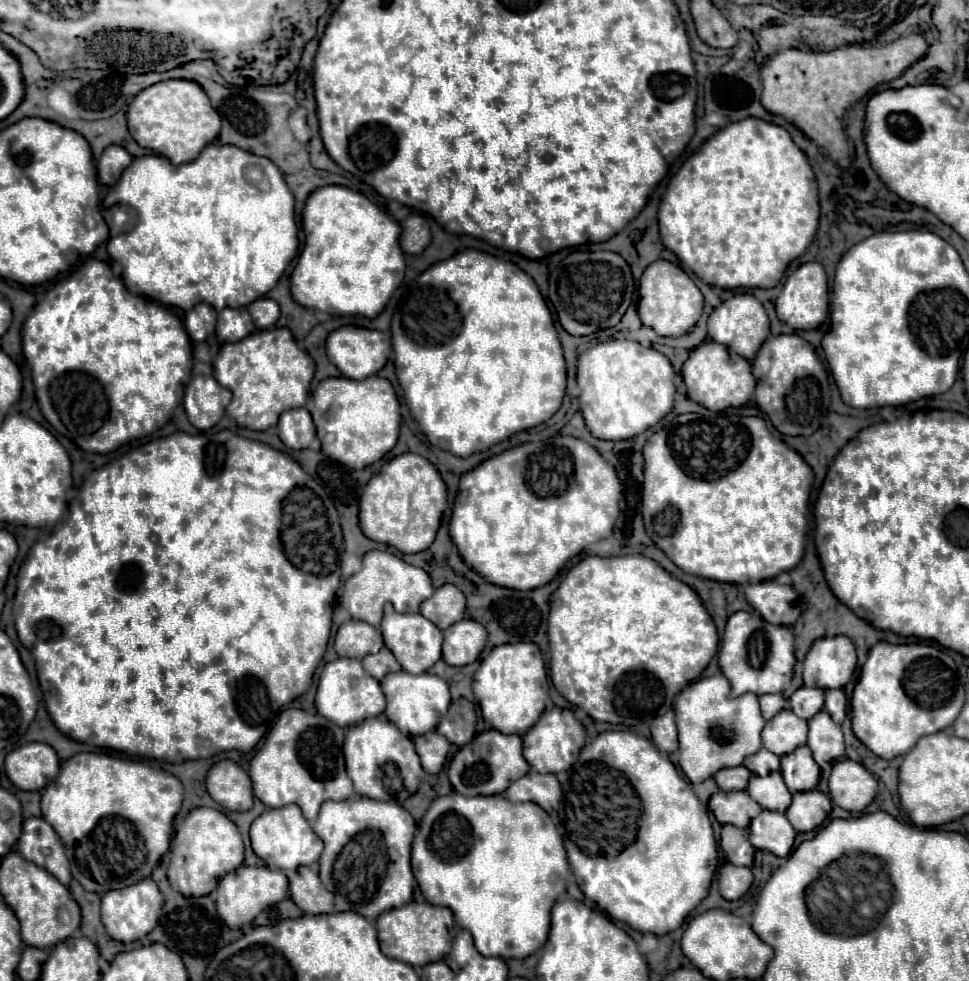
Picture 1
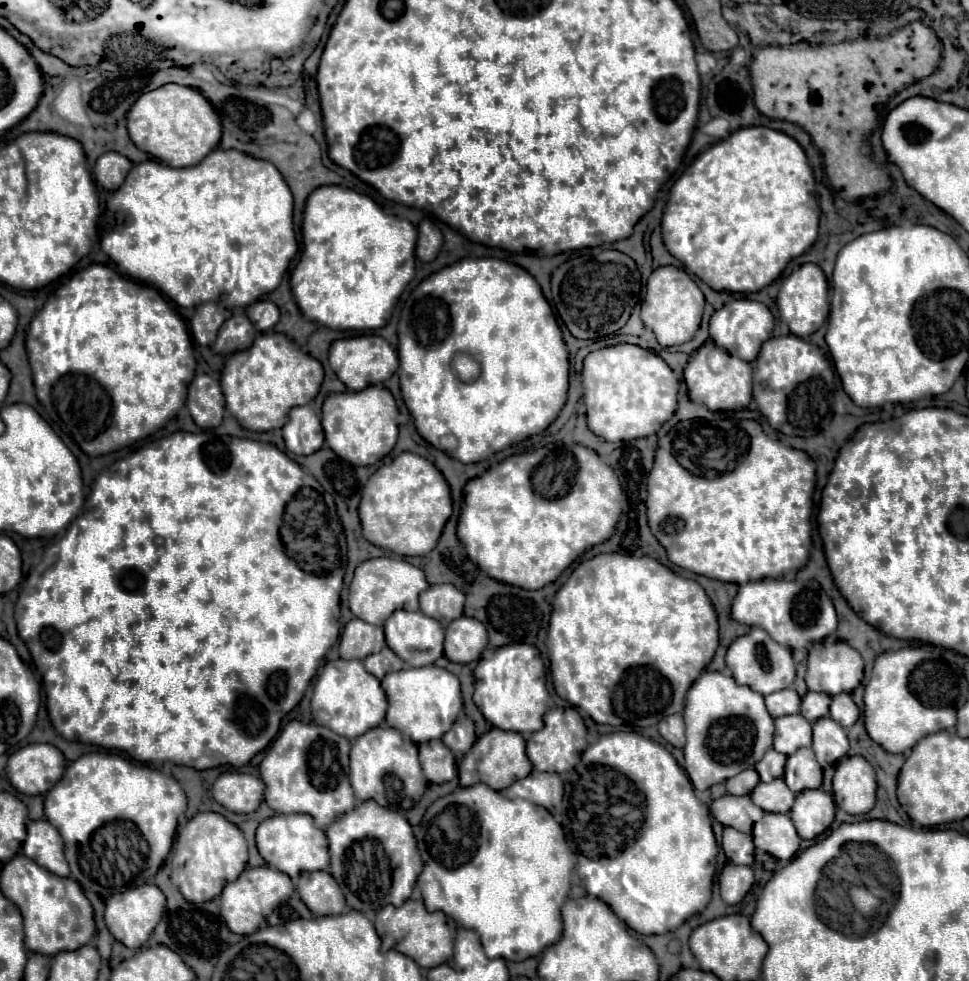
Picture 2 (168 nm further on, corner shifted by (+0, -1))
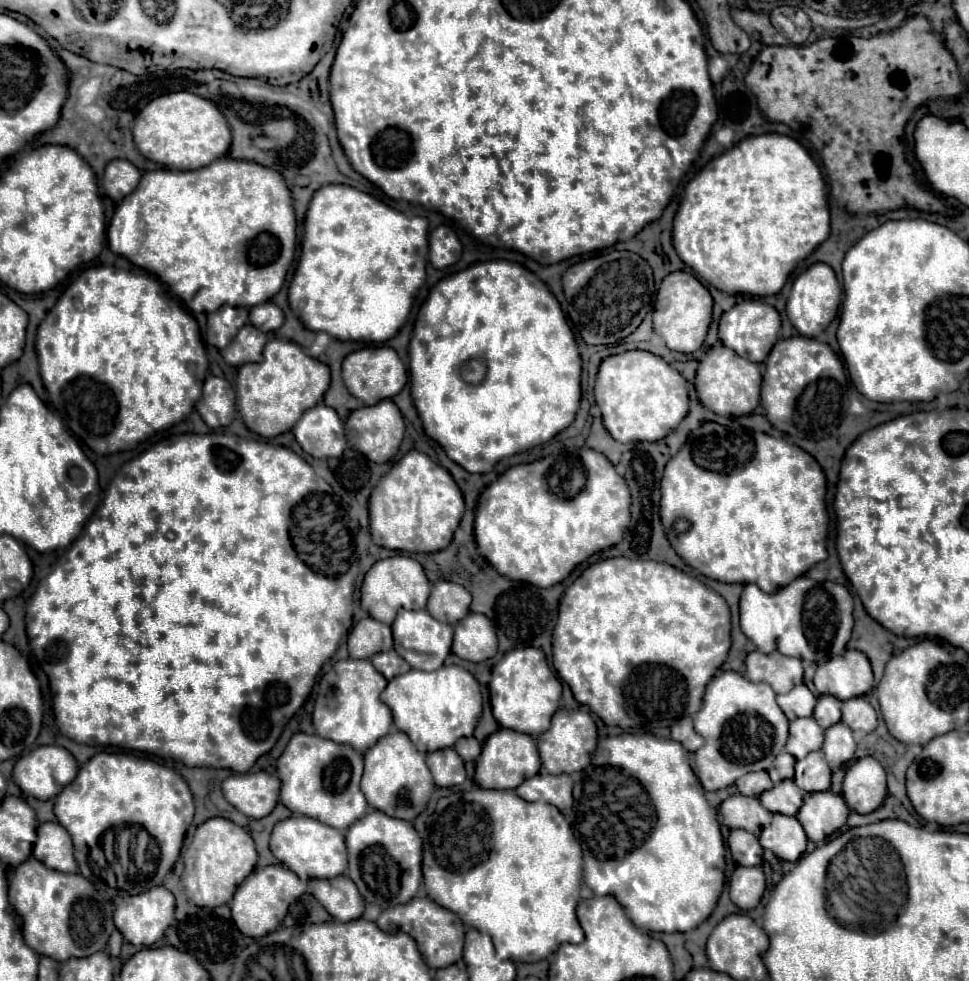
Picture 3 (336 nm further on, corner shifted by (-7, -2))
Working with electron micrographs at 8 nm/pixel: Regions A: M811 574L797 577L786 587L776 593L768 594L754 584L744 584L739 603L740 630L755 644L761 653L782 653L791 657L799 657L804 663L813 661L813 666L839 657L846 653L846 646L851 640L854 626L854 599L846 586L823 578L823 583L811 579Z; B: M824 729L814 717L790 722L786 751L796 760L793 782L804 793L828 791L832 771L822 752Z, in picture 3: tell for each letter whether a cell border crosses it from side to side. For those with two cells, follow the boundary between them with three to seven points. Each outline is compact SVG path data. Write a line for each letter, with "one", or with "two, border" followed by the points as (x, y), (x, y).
A: one
B: two, border (821, 750), (811, 750), (796, 760)

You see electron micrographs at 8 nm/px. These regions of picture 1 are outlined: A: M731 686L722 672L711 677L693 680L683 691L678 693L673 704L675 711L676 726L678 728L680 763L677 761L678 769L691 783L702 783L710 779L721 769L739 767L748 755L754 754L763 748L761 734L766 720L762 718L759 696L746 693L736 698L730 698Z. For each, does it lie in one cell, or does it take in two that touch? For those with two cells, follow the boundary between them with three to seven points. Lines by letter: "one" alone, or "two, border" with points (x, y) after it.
A: one

